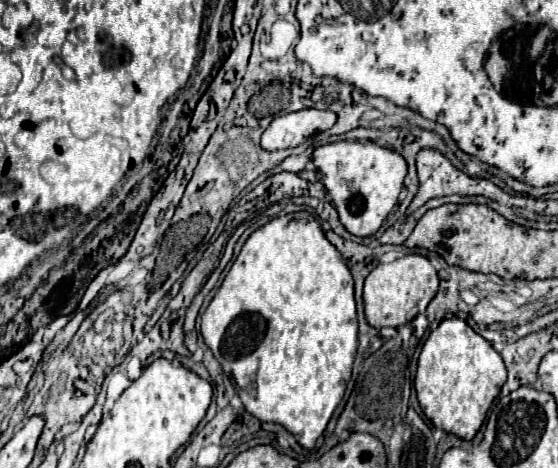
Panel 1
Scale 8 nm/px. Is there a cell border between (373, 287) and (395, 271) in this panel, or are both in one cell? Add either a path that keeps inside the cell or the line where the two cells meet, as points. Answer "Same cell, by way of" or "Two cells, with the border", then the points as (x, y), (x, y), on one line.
Same cell, by way of (383, 275)

